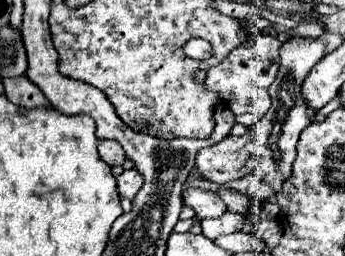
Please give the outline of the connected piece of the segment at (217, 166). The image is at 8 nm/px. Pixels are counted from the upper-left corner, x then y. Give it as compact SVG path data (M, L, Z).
M290 40L282 44L280 48L282 64L278 78L270 86L272 106L270 110L246 130L244 136L226 136L216 146L208 146L204 150L198 150L194 170L210 182L226 184L230 180L244 178L252 172L260 172L262 178L274 188L274 192L280 192L280 186L290 178L292 174L292 162L296 158L296 142L300 132L312 122L314 112L306 110L300 86L312 66L320 62L324 56L324 44L322 40Z

